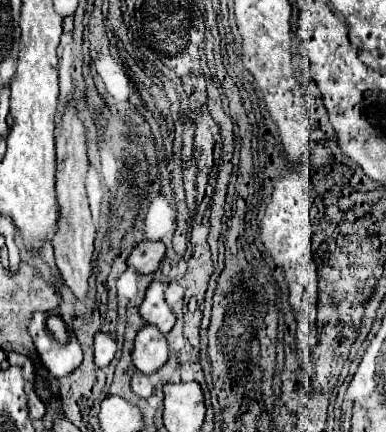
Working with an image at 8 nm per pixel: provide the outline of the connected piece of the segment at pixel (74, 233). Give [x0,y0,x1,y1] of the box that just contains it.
[53,105,95,299]

